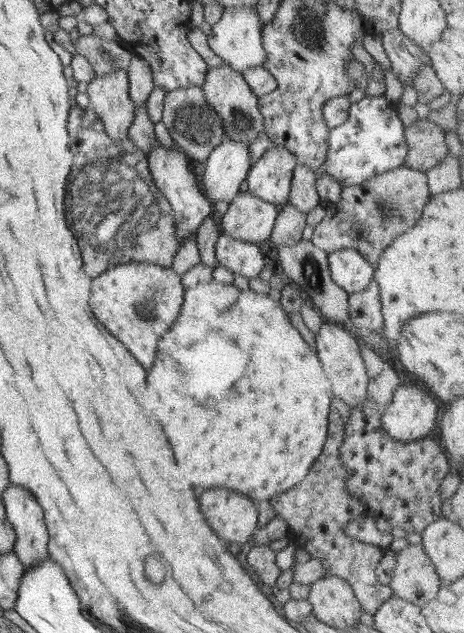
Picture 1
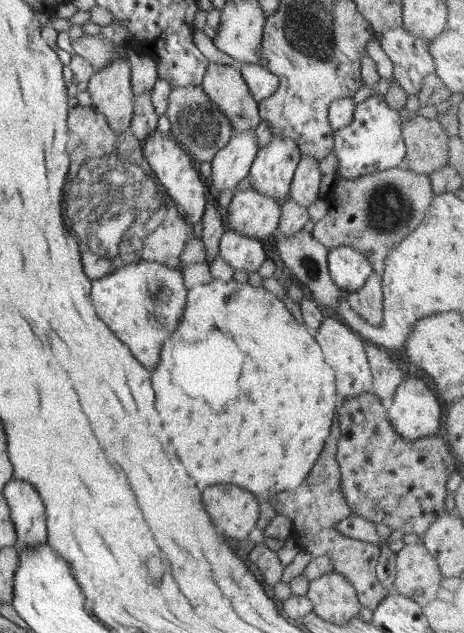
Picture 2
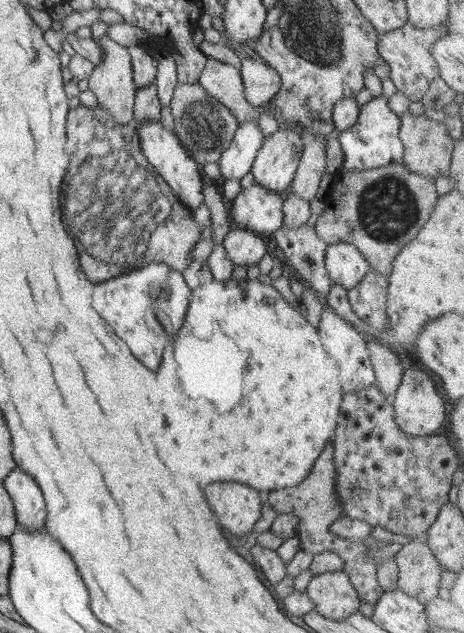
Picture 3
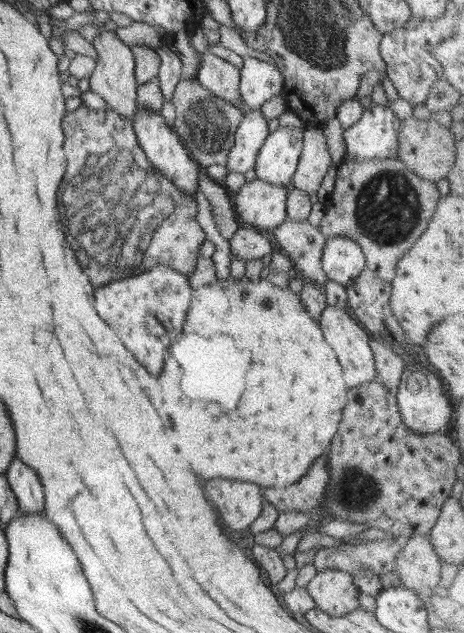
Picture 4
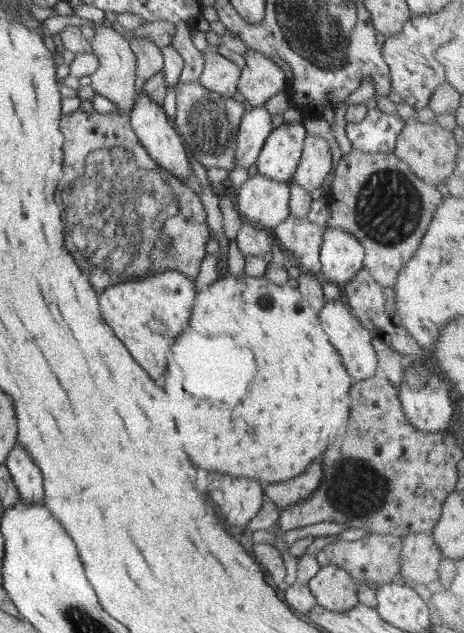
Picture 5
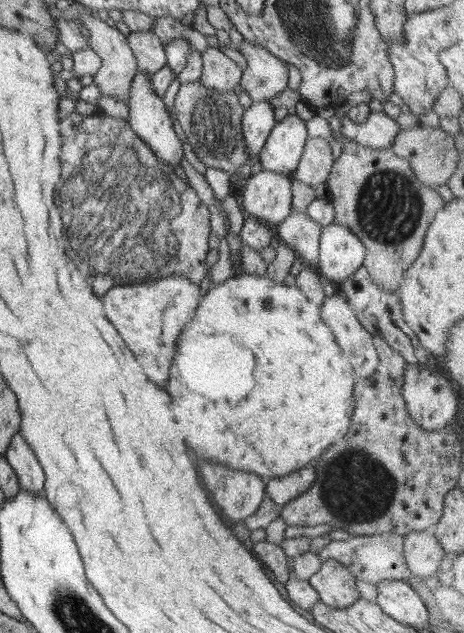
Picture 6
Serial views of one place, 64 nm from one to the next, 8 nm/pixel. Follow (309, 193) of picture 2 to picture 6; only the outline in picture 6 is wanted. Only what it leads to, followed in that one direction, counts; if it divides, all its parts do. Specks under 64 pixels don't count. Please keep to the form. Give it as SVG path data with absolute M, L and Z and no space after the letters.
M308 137L292 179L316 188L320 183L327 183L334 161L332 146L326 138Z

